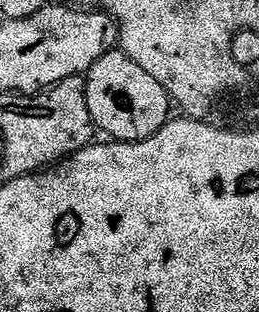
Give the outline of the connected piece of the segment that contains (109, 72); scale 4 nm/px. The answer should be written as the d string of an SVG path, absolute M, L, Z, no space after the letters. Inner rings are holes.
M106 52L86 73L86 102L92 115L92 123L105 132L105 137L116 142L145 140L162 130L170 119L168 92L138 66L125 52Z

